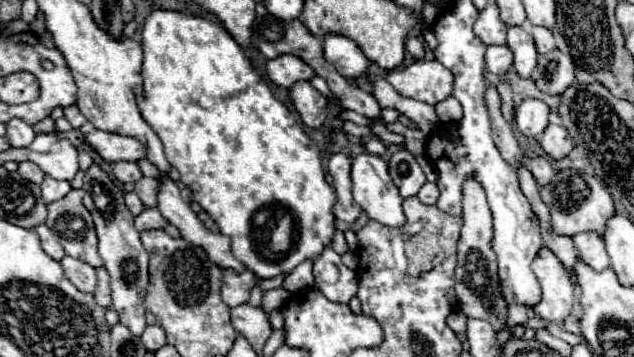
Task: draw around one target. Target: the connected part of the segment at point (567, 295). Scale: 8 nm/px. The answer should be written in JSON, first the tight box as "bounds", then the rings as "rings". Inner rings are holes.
{"bounds":[531,247,575,321],"rings":[[[543,247],[531,263],[531,269],[541,285],[541,301],[533,305],[533,313],[545,321],[565,321],[573,307],[575,281],[563,271],[559,259]]]}

